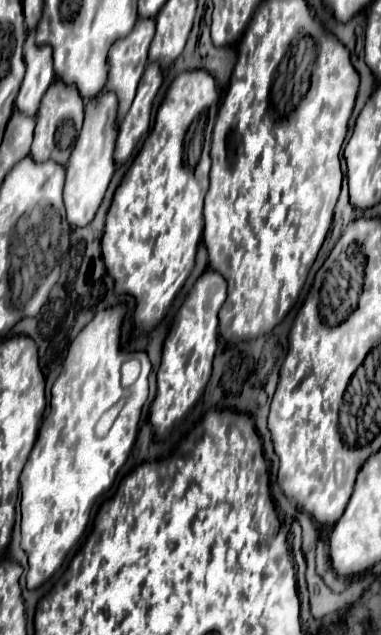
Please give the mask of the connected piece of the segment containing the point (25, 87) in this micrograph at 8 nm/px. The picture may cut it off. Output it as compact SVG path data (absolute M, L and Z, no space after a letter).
M30 35L24 43L24 63L26 77L16 97L16 107L26 115L36 115L42 95L54 81L52 49L48 45L36 45Z

